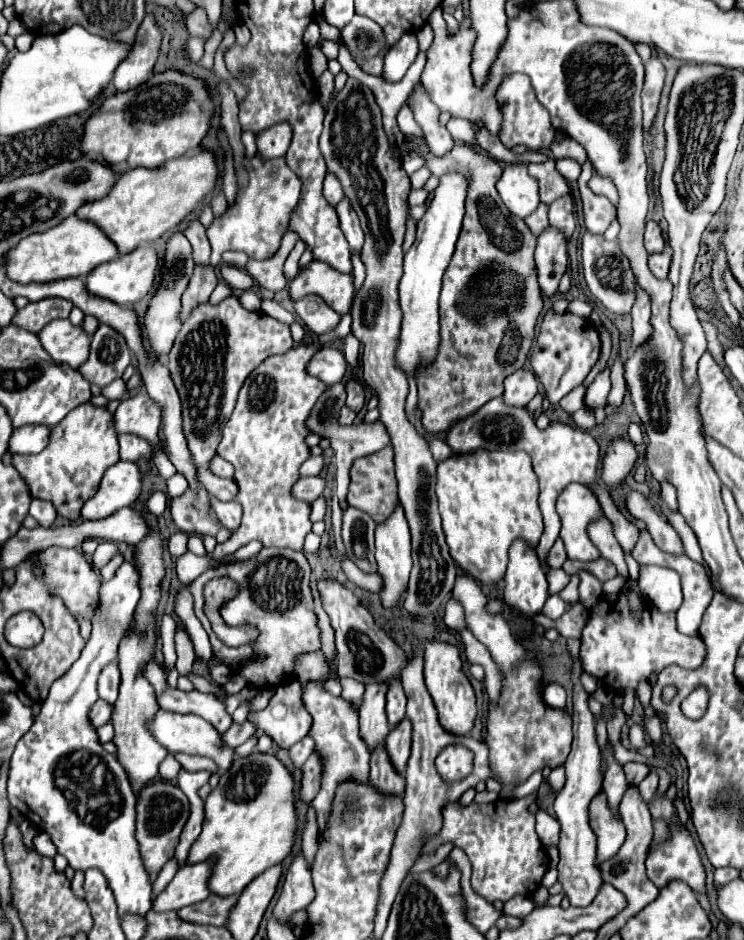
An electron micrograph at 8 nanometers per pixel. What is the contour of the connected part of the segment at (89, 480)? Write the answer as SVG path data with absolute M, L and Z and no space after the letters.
M91 403L73 409L59 425L51 429L49 445L37 455L13 455L11 463L37 499L51 501L57 513L69 521L81 517L81 507L89 501L99 487L107 467L119 461L119 441L113 427L113 415Z

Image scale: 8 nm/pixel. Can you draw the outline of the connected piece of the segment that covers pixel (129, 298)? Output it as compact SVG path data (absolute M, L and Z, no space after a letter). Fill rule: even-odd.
M137 247L135 251L131 251L127 255L121 255L113 261L107 261L107 263L95 267L87 275L85 287L95 297L113 301L115 305L121 305L121 307L131 307L135 301L143 299L143 295L153 293L155 279L159 275L159 263L161 263L161 257L151 247Z

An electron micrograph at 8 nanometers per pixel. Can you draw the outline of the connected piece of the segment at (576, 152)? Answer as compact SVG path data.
M564 138L558 142L553 142L550 149L555 159L572 158L578 163L585 163L587 153L585 149L572 138Z

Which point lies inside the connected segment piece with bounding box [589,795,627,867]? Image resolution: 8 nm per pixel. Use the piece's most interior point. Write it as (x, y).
(610, 832)

